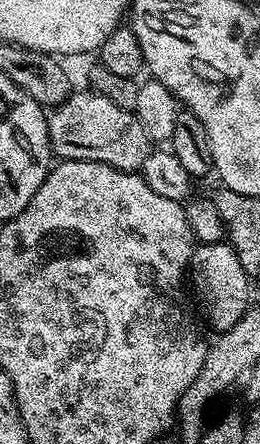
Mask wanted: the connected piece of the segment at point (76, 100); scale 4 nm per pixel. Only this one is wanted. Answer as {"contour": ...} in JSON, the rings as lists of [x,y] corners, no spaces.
{"contour":[[[72,93],[63,105],[50,111],[47,135],[51,141],[52,155],[59,160],[76,158],[86,162],[104,162],[118,170],[142,171],[153,149],[145,128],[141,128],[132,111],[117,108],[113,100],[105,100],[105,96],[100,94],[86,93]]]}

